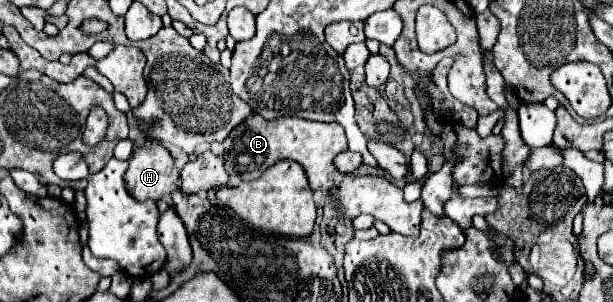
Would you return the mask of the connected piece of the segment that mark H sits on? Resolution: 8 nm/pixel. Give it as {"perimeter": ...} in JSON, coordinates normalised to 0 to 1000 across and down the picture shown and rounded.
{"perimeter":[[[248,474],[241,487],[228,487],[215,507],[212,520],[212,553],[206,566],[206,619],[212,632],[212,646],[222,666],[261,666],[264,652],[277,646],[287,632],[290,619],[290,560],[284,553],[284,526],[274,507],[274,493],[268,493],[261,474]]]}

